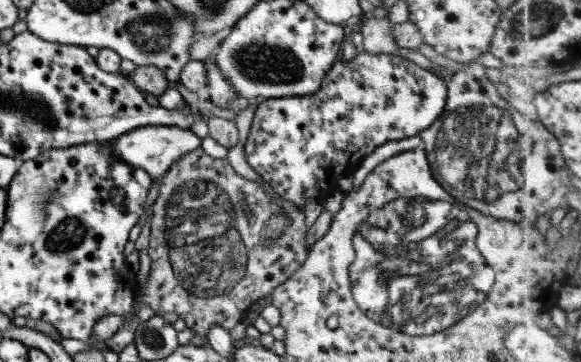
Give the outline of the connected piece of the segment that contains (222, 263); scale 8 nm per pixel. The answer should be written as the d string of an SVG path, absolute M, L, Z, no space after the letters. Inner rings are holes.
M201 147L184 154L162 177L157 196L152 205L151 233L148 254L151 270L147 282L135 295L135 310L144 302L157 314L176 312L196 335L206 336L212 326L231 330L262 296L291 277L308 257L304 238L307 234L305 215L291 200L278 196L270 199L259 183L237 174L226 158L216 159L205 154ZM274 214L284 214L288 225L269 244L264 239L264 228ZM233 218L239 224L231 228Z

